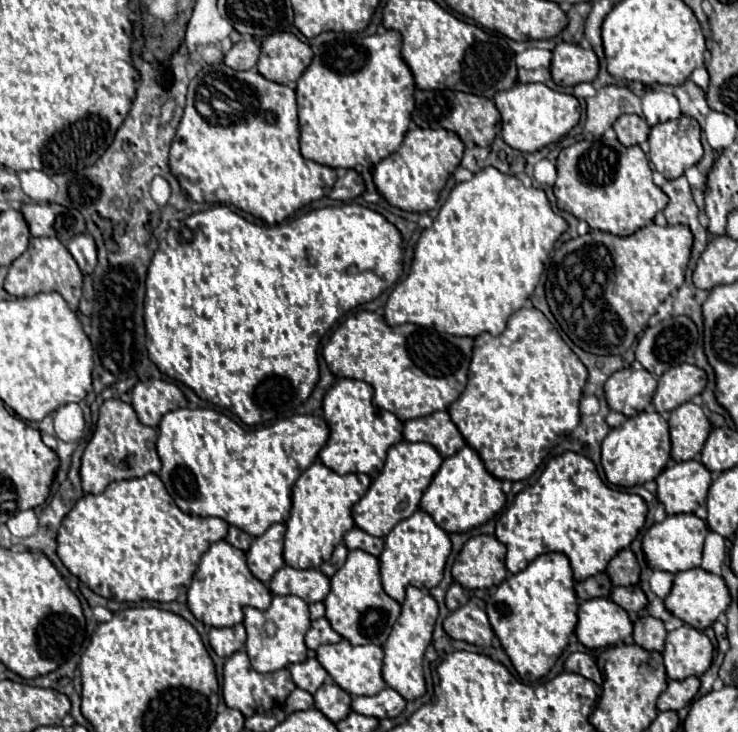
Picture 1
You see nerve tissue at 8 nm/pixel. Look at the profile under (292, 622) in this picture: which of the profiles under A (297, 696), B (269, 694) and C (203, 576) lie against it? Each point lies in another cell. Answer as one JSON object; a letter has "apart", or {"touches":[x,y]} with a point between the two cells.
{"A":"apart","B":{"touches":[256,670]},"C":{"touches":[255,608]}}

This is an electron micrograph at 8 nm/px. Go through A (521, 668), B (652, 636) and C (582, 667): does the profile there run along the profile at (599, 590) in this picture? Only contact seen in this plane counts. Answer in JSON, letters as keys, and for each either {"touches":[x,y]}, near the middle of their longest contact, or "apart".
{"A":{"touches":[575,592]},"B":"apart","C":"apart"}

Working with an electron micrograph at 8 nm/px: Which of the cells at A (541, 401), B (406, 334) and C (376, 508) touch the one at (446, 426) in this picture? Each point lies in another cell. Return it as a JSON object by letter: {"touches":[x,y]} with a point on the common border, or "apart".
{"A":{"touches":[456,427]},"B":{"touches":[425,415]},"C":{"touches":[425,442]}}

